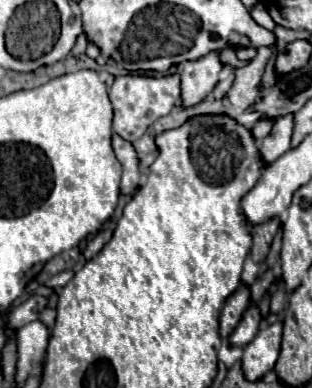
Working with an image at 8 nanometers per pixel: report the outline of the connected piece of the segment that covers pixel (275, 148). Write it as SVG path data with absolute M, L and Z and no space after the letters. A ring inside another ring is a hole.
M293 114L281 116L281 120L273 124L271 134L261 140L259 148L265 164L273 162L275 158L279 158L291 148L291 136L293 136Z

